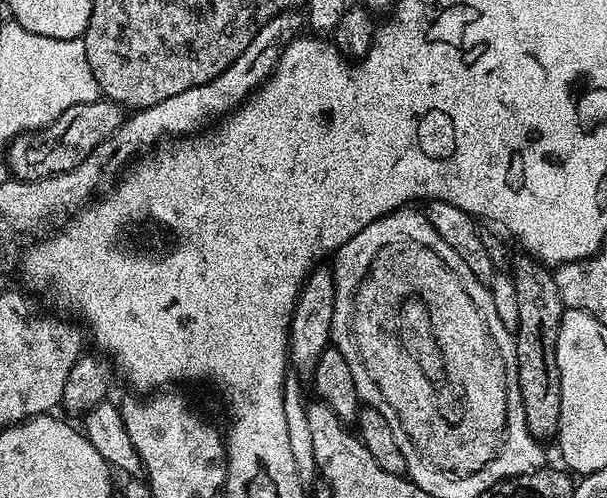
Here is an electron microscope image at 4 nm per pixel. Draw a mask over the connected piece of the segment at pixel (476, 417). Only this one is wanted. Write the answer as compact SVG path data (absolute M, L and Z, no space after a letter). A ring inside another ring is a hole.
M400 208L373 220L373 224L361 228L361 232L357 232L357 236L339 247L334 255L335 307L331 341L334 349L339 350L341 356L345 356L345 364L349 364L349 372L353 372L353 384L357 392L373 392L387 406L387 415L383 419L389 424L393 436L409 440L419 460L427 464L431 472L439 472L455 480L469 480L489 470L489 466L501 458L501 454L495 454L495 434L503 420L503 406L511 406L507 360L511 360L513 354L513 362L517 362L517 348L512 331L507 330L505 324L501 324L501 316L497 316L497 307L493 304L490 289L481 280L477 280L473 272L469 272L469 264L465 264L459 253L439 235L426 213L419 211L418 214L411 209Z

